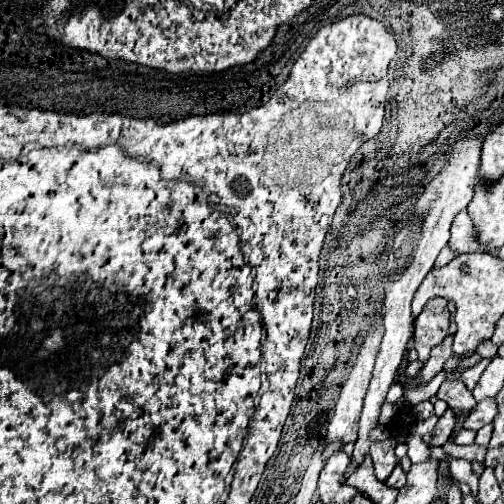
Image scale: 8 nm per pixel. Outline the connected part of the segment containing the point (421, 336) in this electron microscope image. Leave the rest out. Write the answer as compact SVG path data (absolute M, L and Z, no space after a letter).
M442 298L426 302L422 314L416 318L414 328L414 348L418 352L420 362L426 362L430 350L448 336L448 326L450 326L448 302L444 302Z

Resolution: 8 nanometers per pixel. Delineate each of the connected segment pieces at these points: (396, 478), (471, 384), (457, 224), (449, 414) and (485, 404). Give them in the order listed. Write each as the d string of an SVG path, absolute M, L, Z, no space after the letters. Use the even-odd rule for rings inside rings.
M396 466L394 472L392 472L392 476L386 480L386 486L400 490L404 484L406 484L406 474L404 474L404 470L400 466Z
M484 358L480 364L476 364L476 366L472 366L472 368L468 368L468 370L464 370L462 372L462 376L460 376L460 380L466 384L466 388L468 390L472 390L472 388L475 388L476 382L480 380L480 374L484 372L484 368L488 366L488 358Z
M466 210L458 212L452 224L452 238L448 242L450 248L456 248L456 252L466 254L466 252L476 252L478 248L478 240L474 238L474 228L472 228L472 220L468 216Z
M446 410L446 414L438 420L434 432L432 432L432 442L430 446L444 446L448 440L450 440L450 434L452 434L452 428L454 428L454 412L452 410Z
M486 398L482 402L476 404L476 408L468 414L468 418L464 420L462 428L466 430L480 430L484 424L490 424L496 416L496 400L494 398Z

